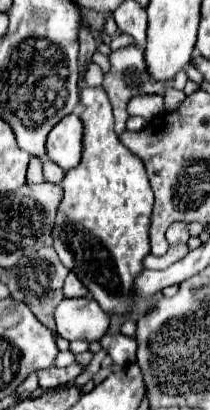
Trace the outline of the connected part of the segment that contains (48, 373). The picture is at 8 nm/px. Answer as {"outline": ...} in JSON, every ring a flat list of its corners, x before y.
{"outline":[[72,363,72,365,64,368,57,368,55,366,41,369,37,372,38,385,45,389,57,388,74,381,82,371,86,369,86,365,80,363]]}

